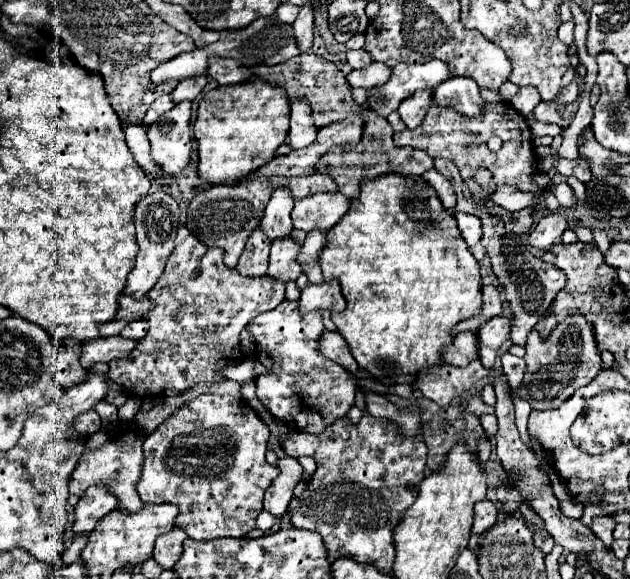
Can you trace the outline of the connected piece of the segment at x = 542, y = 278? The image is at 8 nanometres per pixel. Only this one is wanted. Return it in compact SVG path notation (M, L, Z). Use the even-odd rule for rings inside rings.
M434 160L434 166L436 170L446 176L452 186L454 186L454 192L458 196L458 204L456 204L456 212L468 212L468 214L476 214L482 218L482 228L484 228L484 236L482 236L482 246L486 248L488 256L490 256L490 262L492 262L492 270L494 274L498 276L500 280L500 286L504 290L504 296L506 300L510 302L510 308L512 308L512 314L514 314L514 326L512 326L512 342L514 344L526 344L526 336L528 332L536 326L536 322L546 314L546 308L550 306L550 302L554 300L554 296L560 292L560 286L566 286L566 278L564 278L564 272L540 258L536 258L534 254L528 252L526 246L522 246L522 240L520 236L508 232L504 228L504 222L500 222L498 218L492 218L484 206L476 206L472 200L470 200L470 190L468 186L464 184L464 180L460 178L460 172L456 170L456 166L448 160Z

